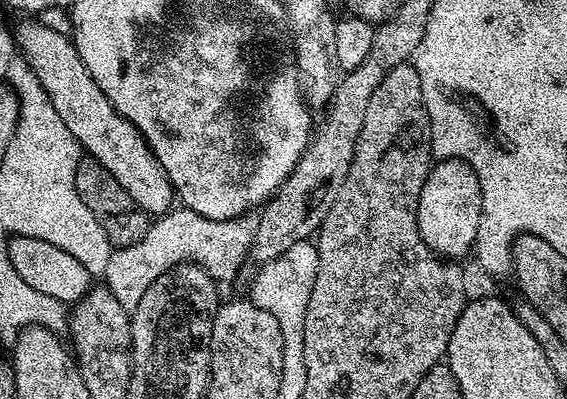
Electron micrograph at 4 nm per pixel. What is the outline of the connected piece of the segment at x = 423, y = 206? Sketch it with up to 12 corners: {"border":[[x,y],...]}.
{"border":[[438,160],[418,199],[418,233],[439,258],[470,256],[480,182]]}

